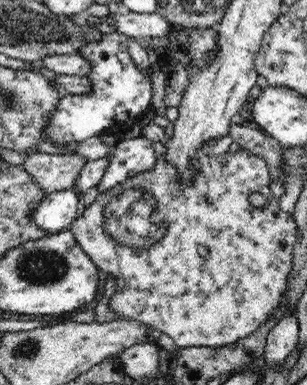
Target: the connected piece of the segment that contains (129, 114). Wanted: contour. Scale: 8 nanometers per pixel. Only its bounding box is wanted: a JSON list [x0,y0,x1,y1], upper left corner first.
[46,31,152,146]

